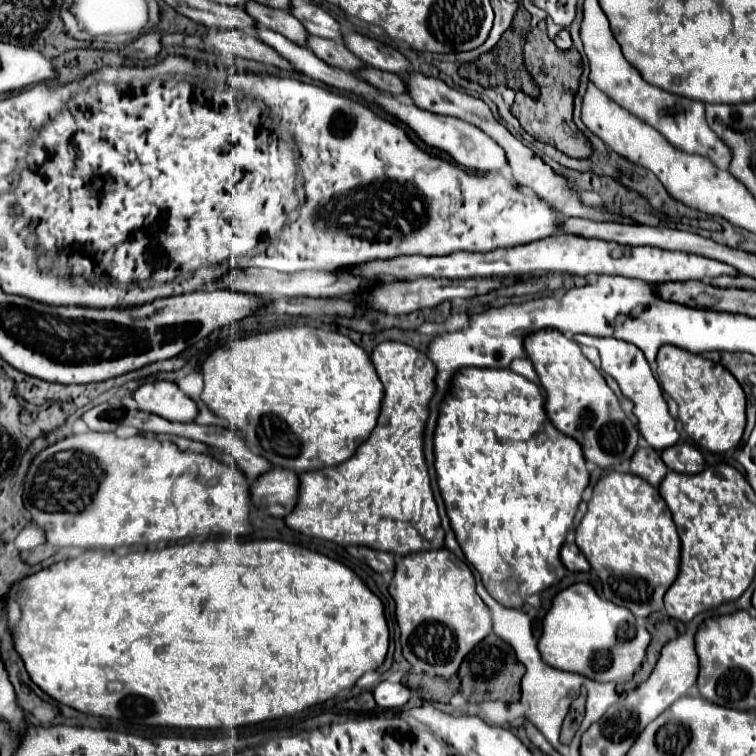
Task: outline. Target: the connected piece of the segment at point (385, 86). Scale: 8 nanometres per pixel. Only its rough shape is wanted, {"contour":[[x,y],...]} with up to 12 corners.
{"contour":[[368,67],[358,75],[384,93],[404,95],[394,73]]}

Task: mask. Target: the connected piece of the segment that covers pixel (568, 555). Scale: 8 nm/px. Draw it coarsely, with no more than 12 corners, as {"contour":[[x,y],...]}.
{"contour":[[576,543],[562,547],[568,571],[590,571],[590,563]]}

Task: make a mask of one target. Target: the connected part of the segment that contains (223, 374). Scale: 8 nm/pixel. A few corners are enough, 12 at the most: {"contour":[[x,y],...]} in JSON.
{"contour":[[306,325],[208,355],[202,399],[272,467],[350,459],[384,385]]}

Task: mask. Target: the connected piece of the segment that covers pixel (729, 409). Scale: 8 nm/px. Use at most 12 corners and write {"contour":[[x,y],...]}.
{"contour":[[664,345],[658,379],[690,439],[734,449],[746,395],[718,363]]}

